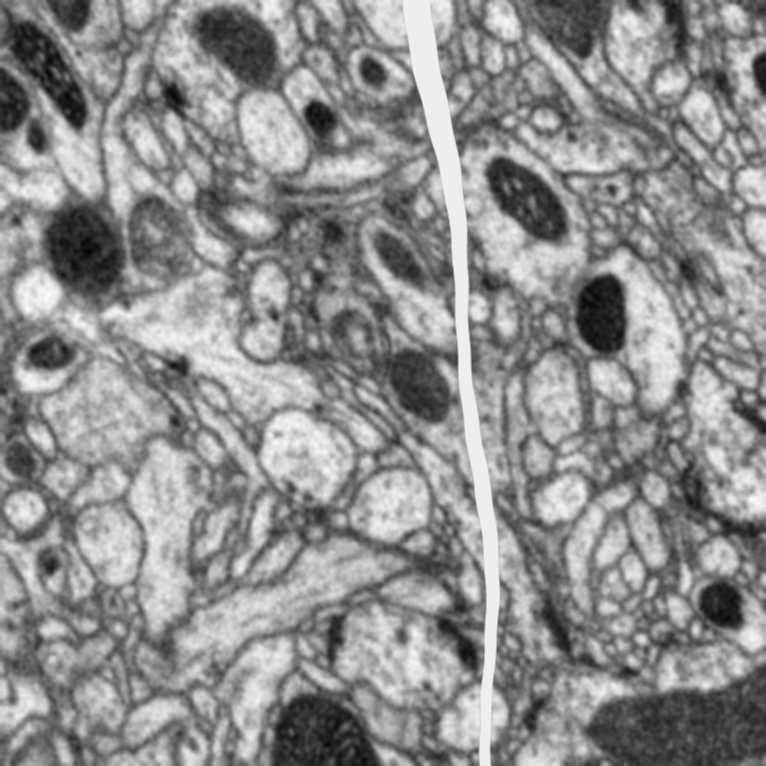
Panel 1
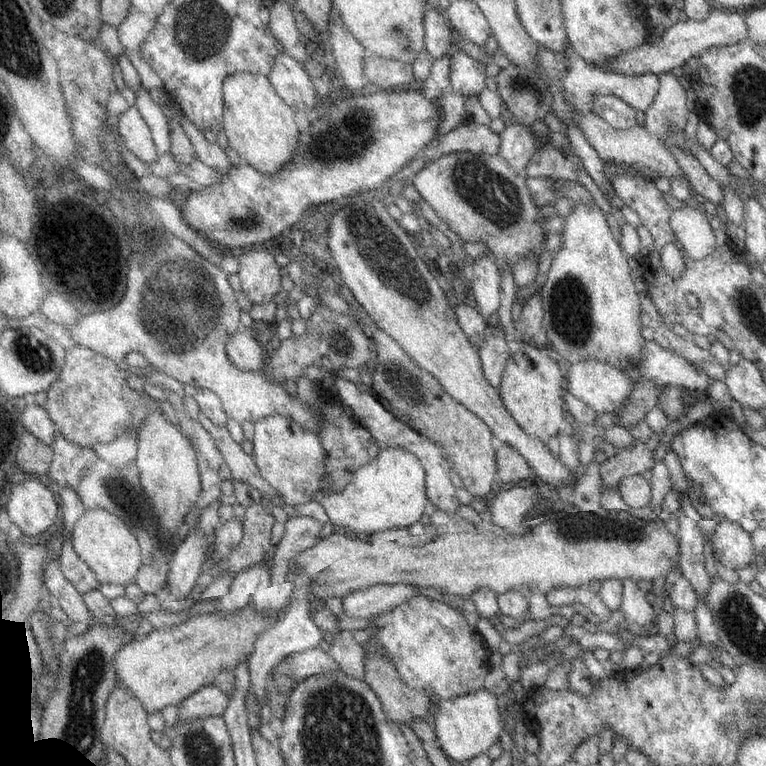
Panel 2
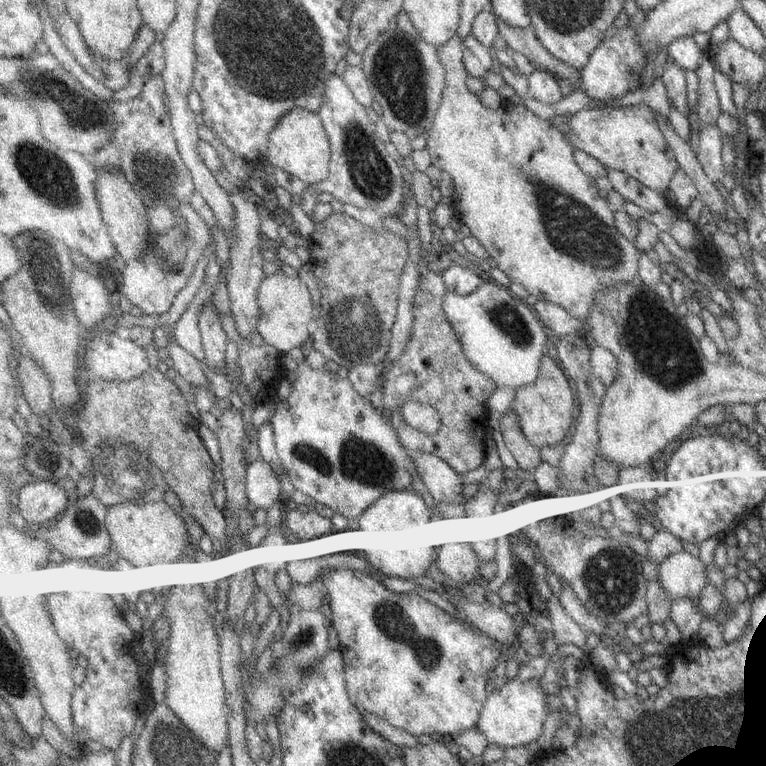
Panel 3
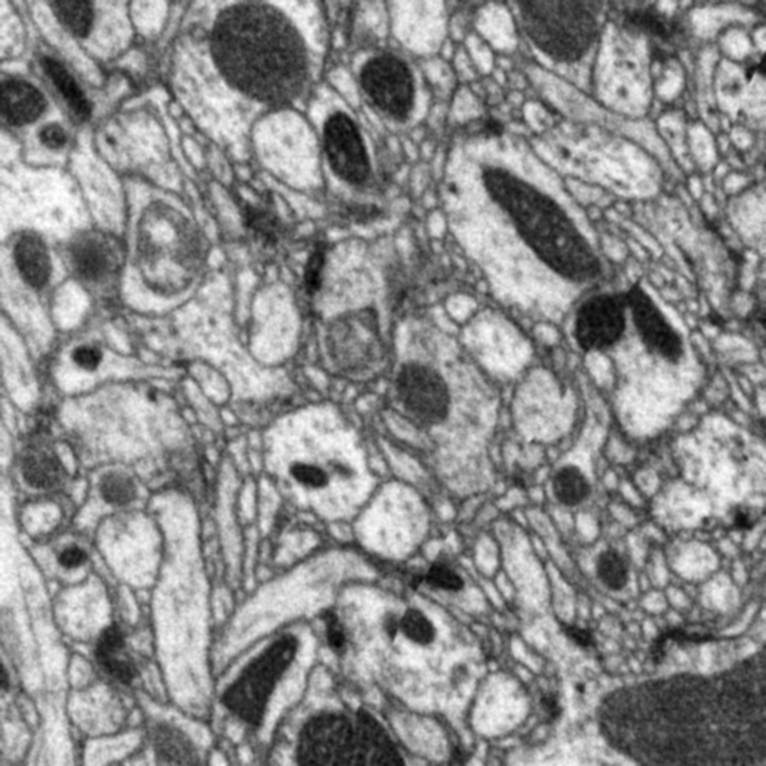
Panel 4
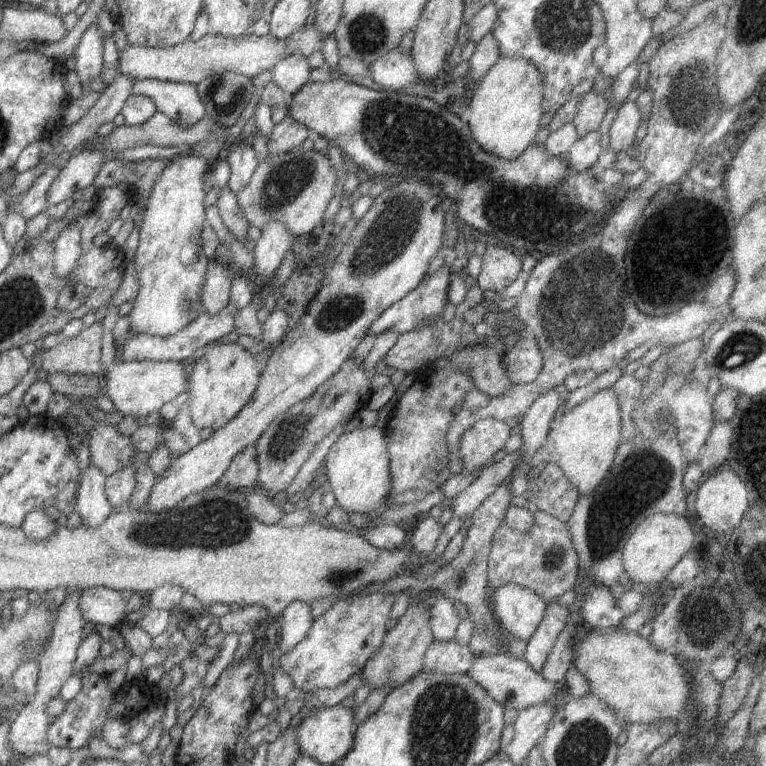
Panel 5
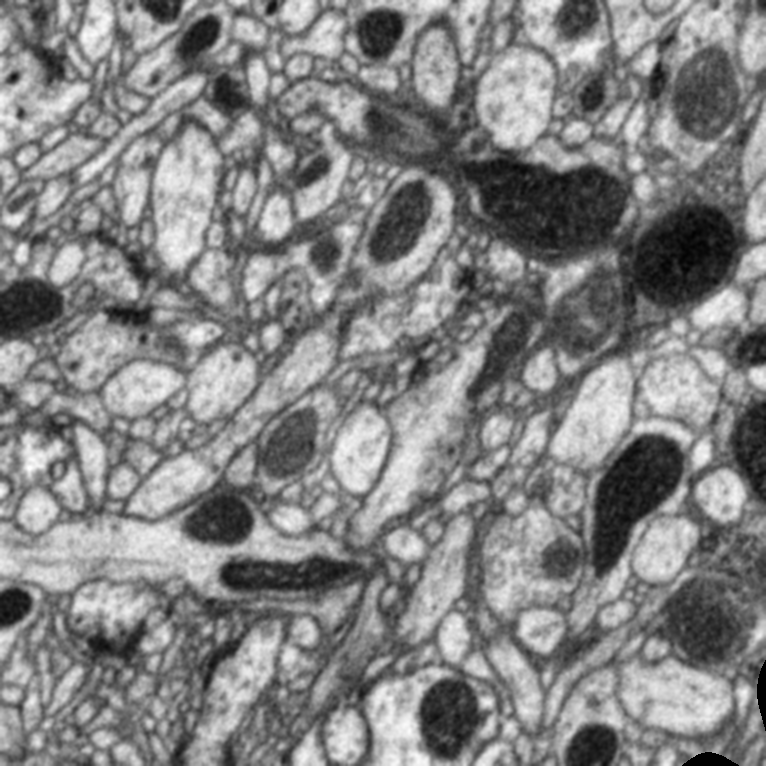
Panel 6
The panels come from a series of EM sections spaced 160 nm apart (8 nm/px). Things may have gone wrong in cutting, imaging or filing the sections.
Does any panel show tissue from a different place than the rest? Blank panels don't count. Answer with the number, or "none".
none

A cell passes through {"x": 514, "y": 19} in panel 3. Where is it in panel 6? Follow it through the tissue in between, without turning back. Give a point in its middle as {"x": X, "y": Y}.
{"x": 300, "y": 10}

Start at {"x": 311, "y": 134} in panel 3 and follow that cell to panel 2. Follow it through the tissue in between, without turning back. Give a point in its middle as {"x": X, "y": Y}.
{"x": 260, "y": 127}

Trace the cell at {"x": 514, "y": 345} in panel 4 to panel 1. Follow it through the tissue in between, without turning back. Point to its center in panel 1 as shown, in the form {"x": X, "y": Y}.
{"x": 505, "y": 321}

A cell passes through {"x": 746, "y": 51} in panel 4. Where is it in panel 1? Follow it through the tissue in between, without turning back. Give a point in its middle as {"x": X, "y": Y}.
{"x": 735, "y": 20}

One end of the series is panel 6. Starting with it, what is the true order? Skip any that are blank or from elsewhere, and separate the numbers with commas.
6, 5, 2, 1, 4, 3

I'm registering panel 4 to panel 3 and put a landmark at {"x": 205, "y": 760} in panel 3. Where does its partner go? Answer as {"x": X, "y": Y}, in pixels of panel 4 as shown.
{"x": 199, "y": 754}

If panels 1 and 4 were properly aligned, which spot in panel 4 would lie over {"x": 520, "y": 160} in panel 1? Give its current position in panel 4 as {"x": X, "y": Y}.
{"x": 506, "y": 167}

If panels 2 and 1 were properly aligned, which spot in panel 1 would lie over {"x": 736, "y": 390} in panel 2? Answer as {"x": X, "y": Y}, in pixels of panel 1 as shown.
{"x": 762, "y": 387}

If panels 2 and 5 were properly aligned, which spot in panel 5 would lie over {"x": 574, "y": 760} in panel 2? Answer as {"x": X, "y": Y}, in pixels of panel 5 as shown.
{"x": 203, "y": 762}

